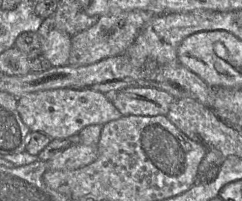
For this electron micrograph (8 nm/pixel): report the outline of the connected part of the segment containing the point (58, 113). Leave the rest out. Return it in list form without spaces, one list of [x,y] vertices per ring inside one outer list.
[[[59,88],[28,93],[18,98],[17,111],[31,132],[41,132],[50,139],[65,139],[89,125],[104,125],[122,114],[110,98],[93,89]]]

